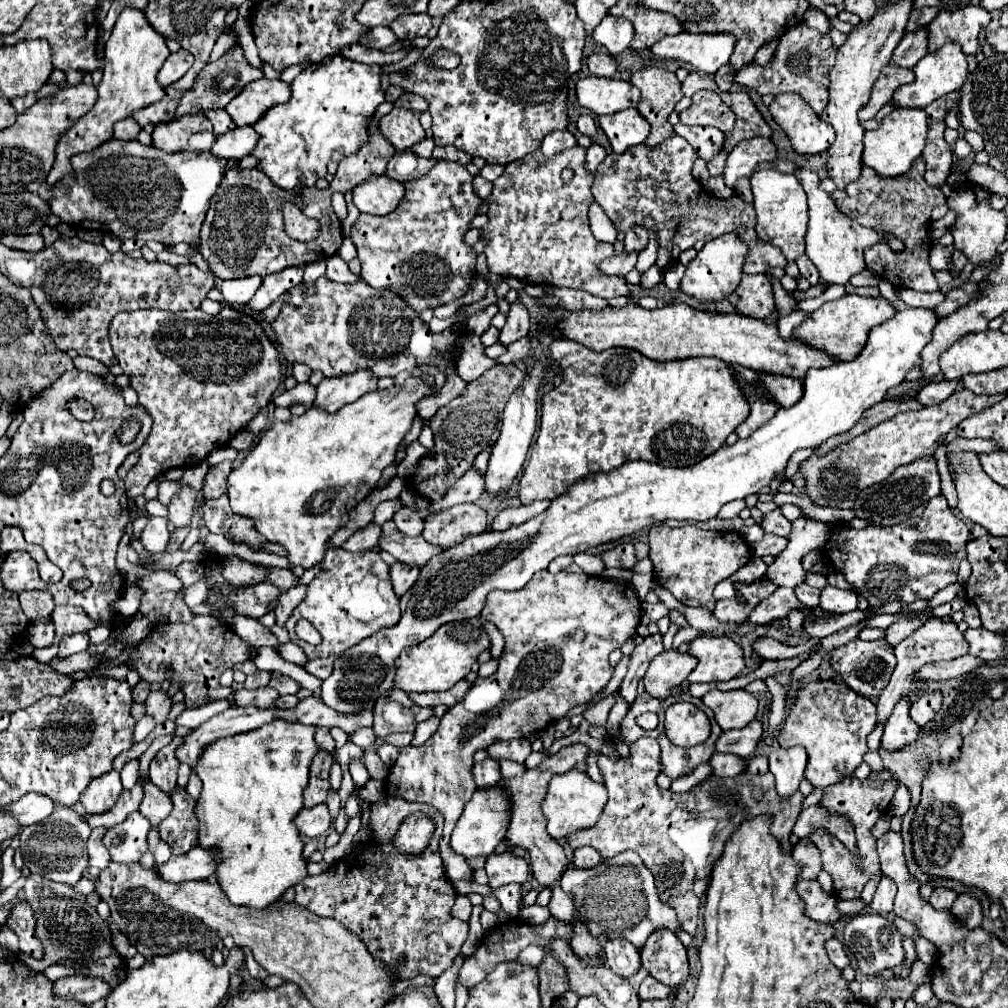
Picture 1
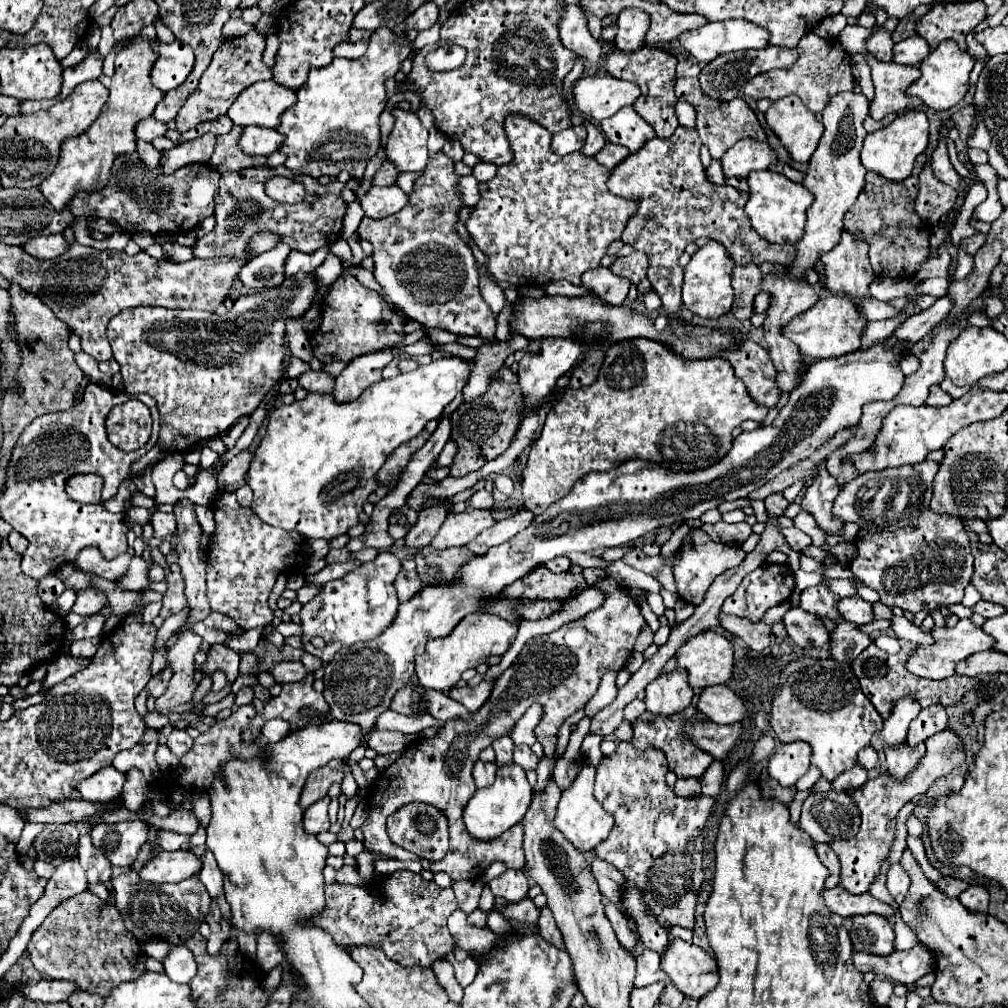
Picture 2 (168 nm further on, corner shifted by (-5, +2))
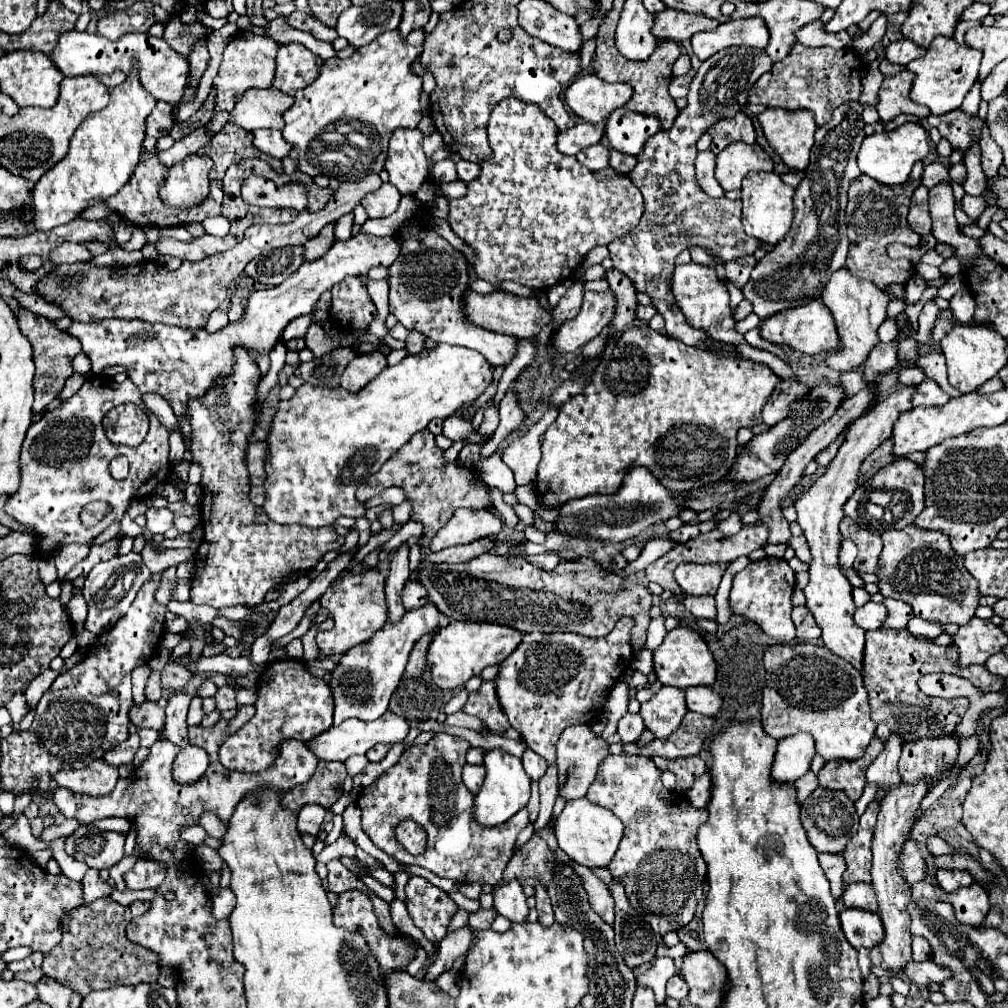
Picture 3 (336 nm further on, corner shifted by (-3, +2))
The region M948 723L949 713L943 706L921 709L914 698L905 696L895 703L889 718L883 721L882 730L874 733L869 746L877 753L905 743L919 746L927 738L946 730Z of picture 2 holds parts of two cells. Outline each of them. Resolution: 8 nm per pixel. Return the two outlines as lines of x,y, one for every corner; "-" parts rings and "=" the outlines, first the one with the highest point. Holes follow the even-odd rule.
905,696
894,705
893,711
886,721
883,721
882,730
874,733
869,746
874,751
885,751
888,748
898,747
907,743
907,734
911,722
918,716
921,706
914,698
=
941,705
921,709
920,713
911,722
907,734
907,744
911,747
925,743
927,738
946,730
949,723
949,713

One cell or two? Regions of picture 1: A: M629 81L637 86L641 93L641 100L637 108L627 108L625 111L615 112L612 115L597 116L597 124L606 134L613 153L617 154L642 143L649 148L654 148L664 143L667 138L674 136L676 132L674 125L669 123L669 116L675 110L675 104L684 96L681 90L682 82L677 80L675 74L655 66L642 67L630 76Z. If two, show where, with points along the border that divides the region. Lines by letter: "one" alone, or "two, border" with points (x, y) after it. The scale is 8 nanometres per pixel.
A: two, border (637, 108), (640, 115), (649, 124), (649, 131), (644, 142)

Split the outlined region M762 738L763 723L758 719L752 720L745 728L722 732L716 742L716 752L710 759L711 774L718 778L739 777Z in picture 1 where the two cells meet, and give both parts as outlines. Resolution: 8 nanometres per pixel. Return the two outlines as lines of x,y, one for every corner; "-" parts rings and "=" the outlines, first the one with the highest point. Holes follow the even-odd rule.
754,719
745,728
722,732
716,742
716,752
736,754
748,760
762,738
764,738
763,723
=
715,752
710,759
712,775
718,778
739,777
745,771
748,761
736,754

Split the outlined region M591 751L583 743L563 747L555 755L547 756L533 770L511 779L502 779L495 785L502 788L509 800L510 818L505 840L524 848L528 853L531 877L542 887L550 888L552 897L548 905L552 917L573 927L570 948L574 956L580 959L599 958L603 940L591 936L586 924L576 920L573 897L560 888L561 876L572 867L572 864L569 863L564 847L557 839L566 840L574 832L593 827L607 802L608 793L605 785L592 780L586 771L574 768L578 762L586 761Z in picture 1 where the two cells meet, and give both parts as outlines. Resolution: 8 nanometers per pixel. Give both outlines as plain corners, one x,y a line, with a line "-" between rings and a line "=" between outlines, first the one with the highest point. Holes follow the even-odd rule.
573,744
563,747
553,756
547,756
541,764
533,770
524,772
524,775
516,776
511,779
502,779
495,786
502,788
506,793
510,806
509,825
506,832
506,841
524,848
528,853
528,863
530,863
531,877
534,877
539,885
550,888
552,893
551,901
548,904
552,917
562,923
569,923
573,927
573,936
570,937
570,948
574,952
574,956
580,959
599,958
602,953
601,938
591,936
586,924
582,924
576,920
576,908
574,907
573,897
564,889
560,888
560,880
563,872
572,867
565,855
564,847
547,833
547,820
541,809
541,802
546,794
548,782
556,773
562,773
575,767
578,762
586,761
588,754
592,750
585,744
=
572,768
551,776
541,809
547,820
547,833
555,839
568,839
574,832
593,827
599,819
608,799
604,784
592,780
586,771

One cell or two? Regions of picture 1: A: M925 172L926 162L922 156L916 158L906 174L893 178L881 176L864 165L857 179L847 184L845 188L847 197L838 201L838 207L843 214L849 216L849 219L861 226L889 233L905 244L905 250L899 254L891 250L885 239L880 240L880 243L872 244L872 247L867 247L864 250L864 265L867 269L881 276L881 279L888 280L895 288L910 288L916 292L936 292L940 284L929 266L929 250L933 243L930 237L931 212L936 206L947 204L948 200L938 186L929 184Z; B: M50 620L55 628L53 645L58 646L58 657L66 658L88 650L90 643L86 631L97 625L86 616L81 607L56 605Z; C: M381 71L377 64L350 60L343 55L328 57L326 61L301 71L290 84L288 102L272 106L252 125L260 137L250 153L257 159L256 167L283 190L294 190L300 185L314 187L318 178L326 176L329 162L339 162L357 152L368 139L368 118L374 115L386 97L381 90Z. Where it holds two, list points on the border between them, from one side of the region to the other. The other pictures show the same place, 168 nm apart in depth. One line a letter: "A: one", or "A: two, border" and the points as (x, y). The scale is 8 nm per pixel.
A: one
B: two, border (85, 632), (65, 635), (58, 645)
C: one

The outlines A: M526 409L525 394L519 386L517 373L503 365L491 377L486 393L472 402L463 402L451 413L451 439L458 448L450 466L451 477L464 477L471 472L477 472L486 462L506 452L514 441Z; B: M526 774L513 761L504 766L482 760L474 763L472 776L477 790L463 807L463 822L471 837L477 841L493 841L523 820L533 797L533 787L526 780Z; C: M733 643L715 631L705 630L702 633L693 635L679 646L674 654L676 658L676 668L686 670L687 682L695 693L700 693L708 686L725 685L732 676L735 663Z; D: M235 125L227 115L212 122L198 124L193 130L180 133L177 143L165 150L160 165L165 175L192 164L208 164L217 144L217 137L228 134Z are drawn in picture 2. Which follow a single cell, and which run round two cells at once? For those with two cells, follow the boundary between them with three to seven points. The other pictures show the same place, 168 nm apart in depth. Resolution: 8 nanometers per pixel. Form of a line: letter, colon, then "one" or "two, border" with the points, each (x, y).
A: one
B: two, border (498, 766), (495, 769), (494, 781), (486, 787), (479, 787), (477, 789)
C: one
D: two, border (217, 136), (207, 132), (195, 139), (177, 143)

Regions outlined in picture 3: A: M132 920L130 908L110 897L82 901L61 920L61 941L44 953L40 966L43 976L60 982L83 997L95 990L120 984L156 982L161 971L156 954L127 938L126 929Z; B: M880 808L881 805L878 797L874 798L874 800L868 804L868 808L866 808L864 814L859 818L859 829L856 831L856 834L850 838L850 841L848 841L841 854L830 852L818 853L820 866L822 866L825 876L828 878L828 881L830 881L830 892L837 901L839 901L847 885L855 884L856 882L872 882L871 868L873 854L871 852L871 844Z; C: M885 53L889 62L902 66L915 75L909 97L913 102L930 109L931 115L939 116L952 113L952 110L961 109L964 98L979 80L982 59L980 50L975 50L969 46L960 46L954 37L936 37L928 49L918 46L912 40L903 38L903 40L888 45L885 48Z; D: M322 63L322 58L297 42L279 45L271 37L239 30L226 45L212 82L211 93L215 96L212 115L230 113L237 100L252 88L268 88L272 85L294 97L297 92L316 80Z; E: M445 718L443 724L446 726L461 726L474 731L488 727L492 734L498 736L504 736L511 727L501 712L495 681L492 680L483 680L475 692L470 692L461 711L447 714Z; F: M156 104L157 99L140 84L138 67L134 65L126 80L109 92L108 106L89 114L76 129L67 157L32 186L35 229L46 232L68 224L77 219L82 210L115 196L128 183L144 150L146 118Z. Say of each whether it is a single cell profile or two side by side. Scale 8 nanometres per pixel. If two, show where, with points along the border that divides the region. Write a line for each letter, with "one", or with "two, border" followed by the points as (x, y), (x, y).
A: one
B: two, border (841, 854), (845, 862), (842, 881), (846, 885)
C: two, border (926, 49), (922, 57), (912, 59), (905, 67)
D: two, border (279, 45), (274, 58), (274, 72), (271, 84)
E: two, border (460, 711), (474, 715), (485, 726)
F: one

